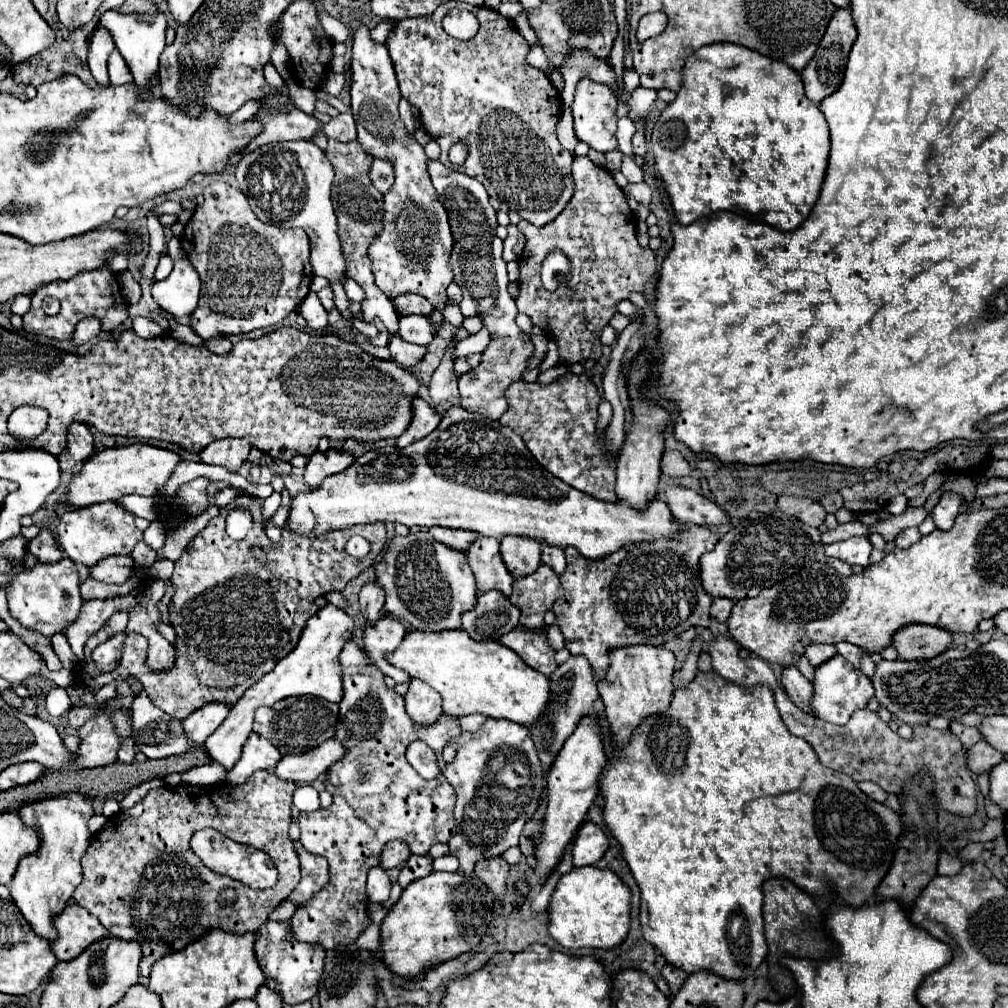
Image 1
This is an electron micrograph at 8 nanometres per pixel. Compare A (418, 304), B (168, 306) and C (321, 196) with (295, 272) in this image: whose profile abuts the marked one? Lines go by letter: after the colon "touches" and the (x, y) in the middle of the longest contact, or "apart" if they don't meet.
A: apart
B: touches (195, 271)
C: touches (279, 226)

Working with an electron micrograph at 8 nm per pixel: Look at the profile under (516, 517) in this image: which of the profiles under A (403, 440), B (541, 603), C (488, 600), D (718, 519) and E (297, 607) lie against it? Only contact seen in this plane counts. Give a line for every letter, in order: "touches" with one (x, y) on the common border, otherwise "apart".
A: touches (422, 437)
B: apart
C: apart
D: touches (669, 509)
E: touches (331, 531)

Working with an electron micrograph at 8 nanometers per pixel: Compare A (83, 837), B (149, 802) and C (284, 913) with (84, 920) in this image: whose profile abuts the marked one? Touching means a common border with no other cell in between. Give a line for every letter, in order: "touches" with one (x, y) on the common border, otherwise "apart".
A: touches (53, 924)
B: touches (95, 917)
C: apart

